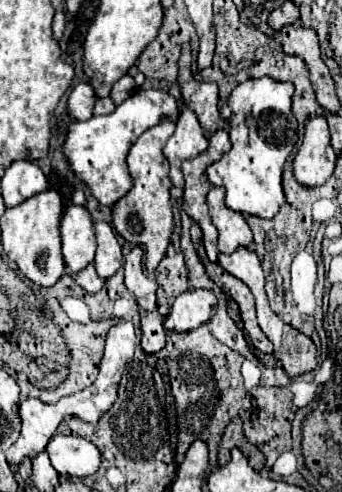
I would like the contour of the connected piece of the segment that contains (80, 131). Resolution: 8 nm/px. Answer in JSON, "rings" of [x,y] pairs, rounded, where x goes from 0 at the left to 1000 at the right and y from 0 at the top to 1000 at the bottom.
{"rings":[[[401,183],[383,199],[348,211],[330,232],[272,236],[249,248],[208,248],[184,293],[184,313],[202,329],[202,346],[237,370],[249,370],[278,407],[289,407],[307,419],[330,419],[383,386],[383,358],[365,333],[377,297],[389,297],[430,260],[465,252],[477,236],[518,244],[518,232],[518,207],[488,187]]]}

